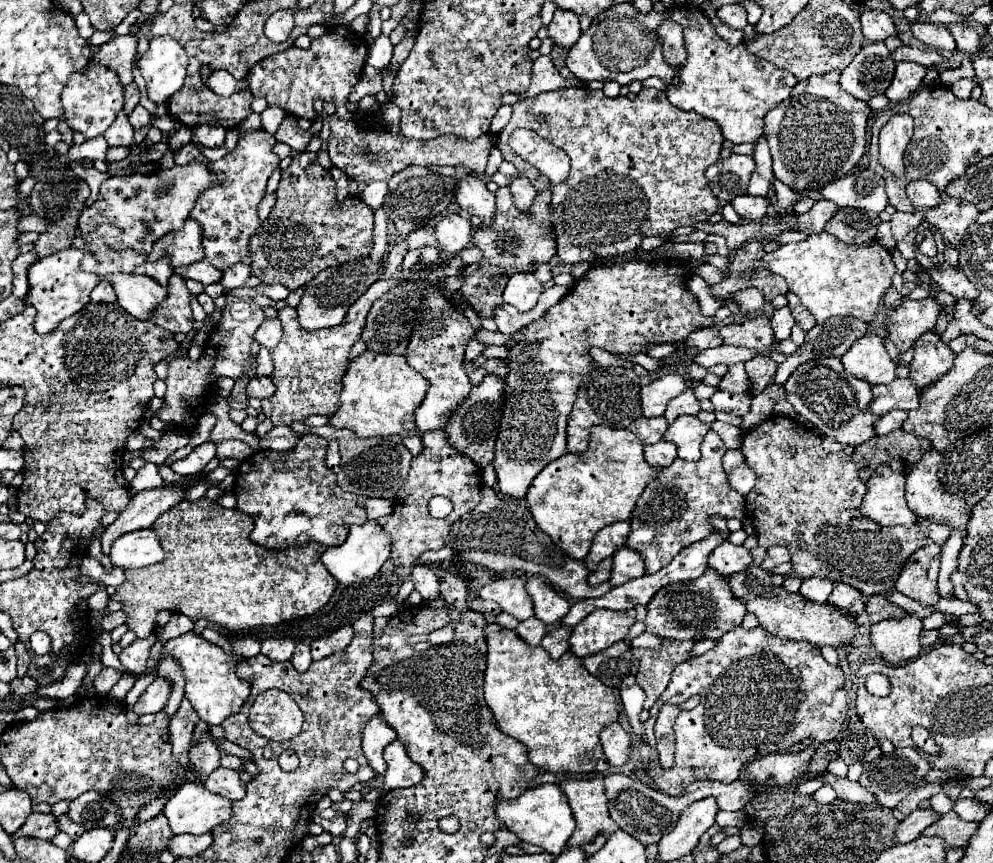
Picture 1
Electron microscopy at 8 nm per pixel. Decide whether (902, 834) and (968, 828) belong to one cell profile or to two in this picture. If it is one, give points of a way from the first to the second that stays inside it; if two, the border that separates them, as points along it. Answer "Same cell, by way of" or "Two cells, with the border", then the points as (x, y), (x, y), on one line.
Two cells, with the border (923, 835), (923, 831), (925, 831), (926, 828), (929, 828), (932, 824), (934, 824), (934, 822), (940, 820), (941, 815)

